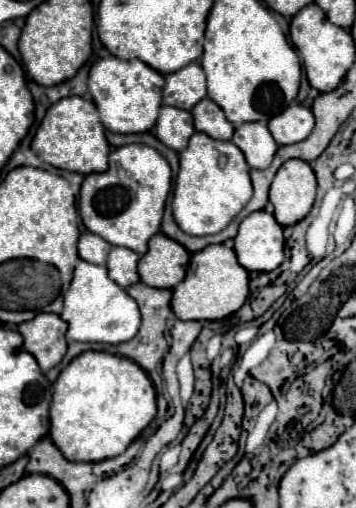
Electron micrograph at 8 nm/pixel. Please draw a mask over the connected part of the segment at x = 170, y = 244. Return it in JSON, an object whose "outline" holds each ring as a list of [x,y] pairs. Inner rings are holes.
{"outline":[[[156,233],[150,241],[148,253],[138,261],[140,281],[150,287],[172,289],[184,279],[188,261],[190,253],[178,241],[164,237],[164,233]]]}

